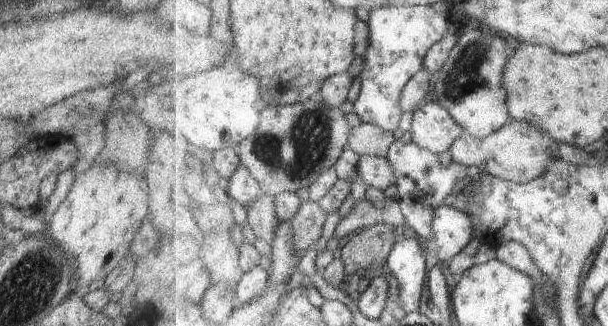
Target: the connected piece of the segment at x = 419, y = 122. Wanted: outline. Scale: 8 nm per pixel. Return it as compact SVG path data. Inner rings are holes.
M439 100L429 102L413 114L412 141L433 153L449 151L466 132Z

